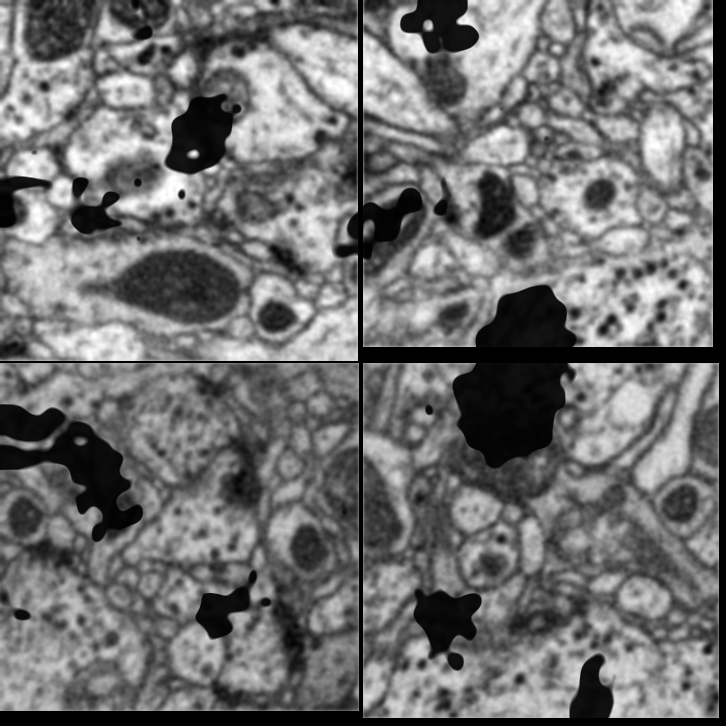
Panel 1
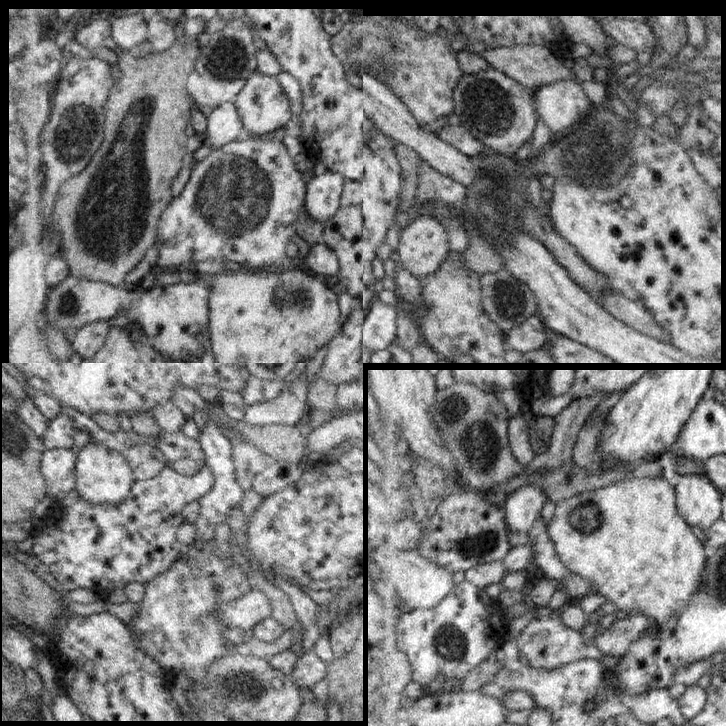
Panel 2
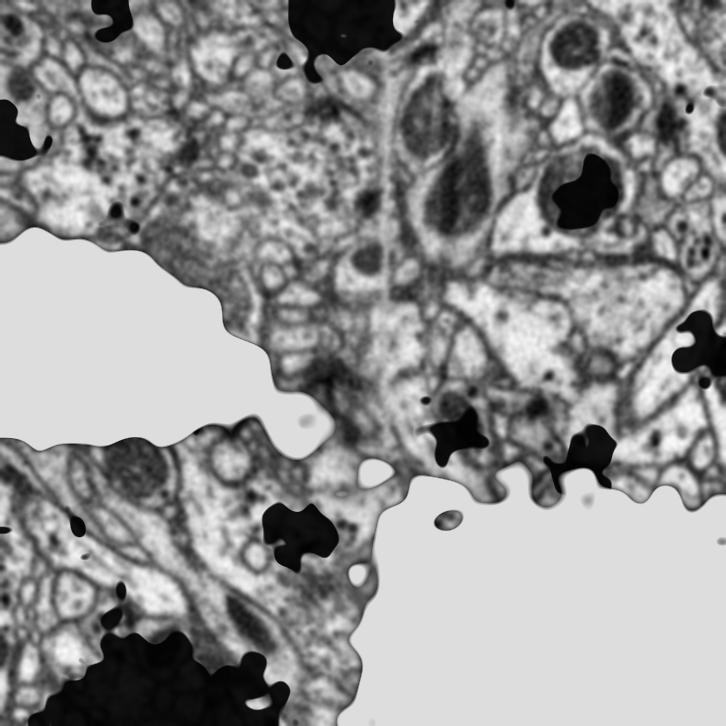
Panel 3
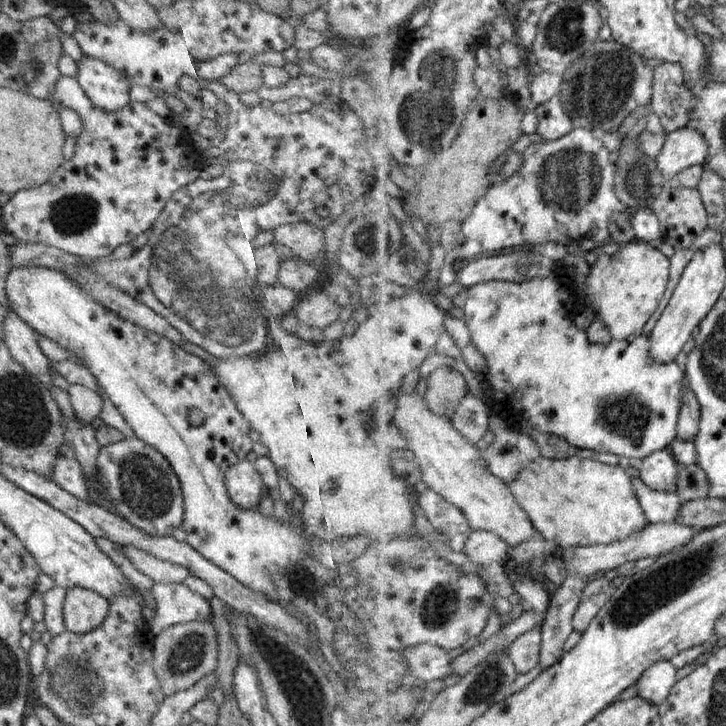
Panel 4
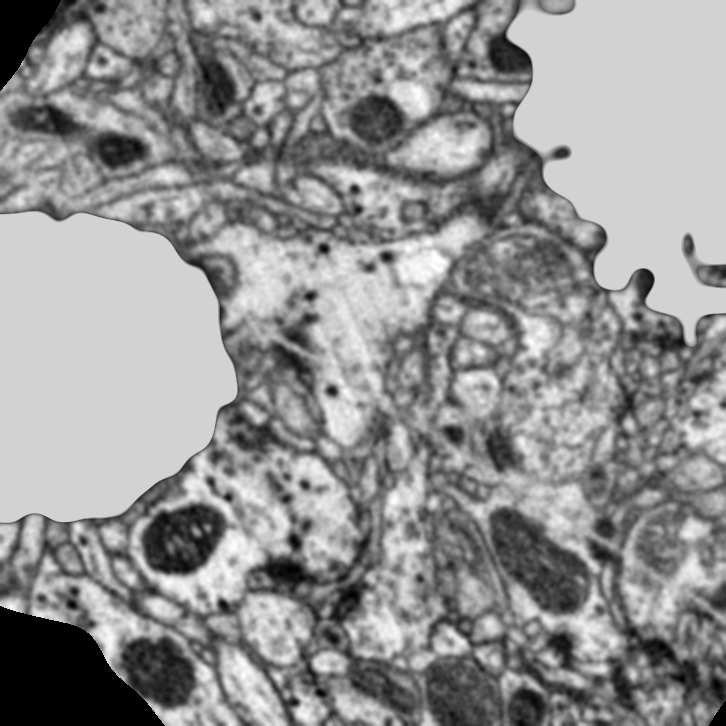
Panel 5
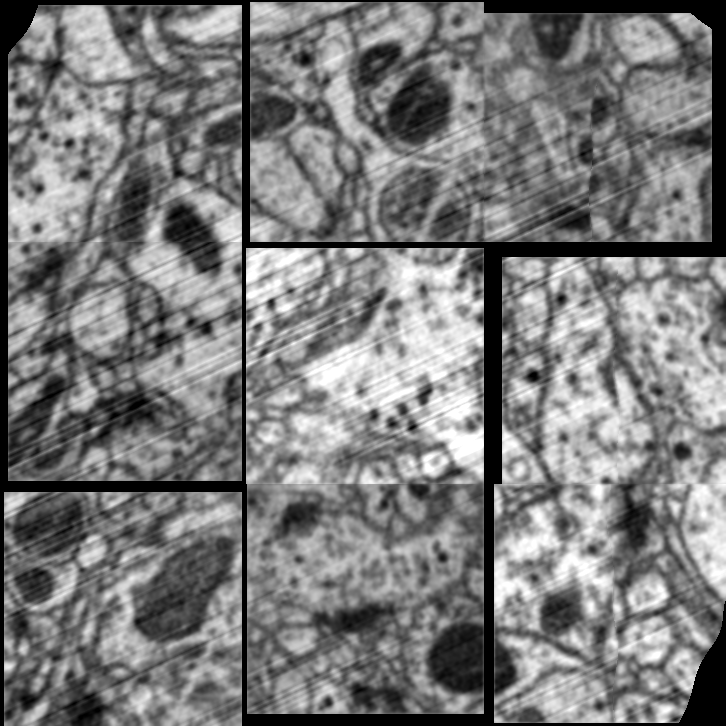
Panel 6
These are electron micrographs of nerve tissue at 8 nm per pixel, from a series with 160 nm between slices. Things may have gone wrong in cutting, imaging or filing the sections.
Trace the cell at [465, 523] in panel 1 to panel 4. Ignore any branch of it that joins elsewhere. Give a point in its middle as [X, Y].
[243, 483]

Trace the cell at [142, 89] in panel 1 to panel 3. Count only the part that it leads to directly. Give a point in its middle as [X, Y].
[684, 171]

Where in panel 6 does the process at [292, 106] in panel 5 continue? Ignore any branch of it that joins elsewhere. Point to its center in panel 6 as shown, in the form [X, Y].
[652, 264]

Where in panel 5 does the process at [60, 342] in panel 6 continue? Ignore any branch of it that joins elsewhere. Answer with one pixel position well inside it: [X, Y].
[349, 703]

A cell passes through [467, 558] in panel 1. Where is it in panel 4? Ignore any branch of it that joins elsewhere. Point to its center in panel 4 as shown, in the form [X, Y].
[142, 485]

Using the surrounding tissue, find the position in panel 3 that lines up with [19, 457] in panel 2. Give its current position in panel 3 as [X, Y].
[18, 99]

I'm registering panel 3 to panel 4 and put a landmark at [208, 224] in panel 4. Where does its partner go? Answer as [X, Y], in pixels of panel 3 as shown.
[204, 210]

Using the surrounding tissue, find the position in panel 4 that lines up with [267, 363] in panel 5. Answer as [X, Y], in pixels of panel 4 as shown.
[410, 430]

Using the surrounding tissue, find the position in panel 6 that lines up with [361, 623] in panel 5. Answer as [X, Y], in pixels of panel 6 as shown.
[111, 401]

